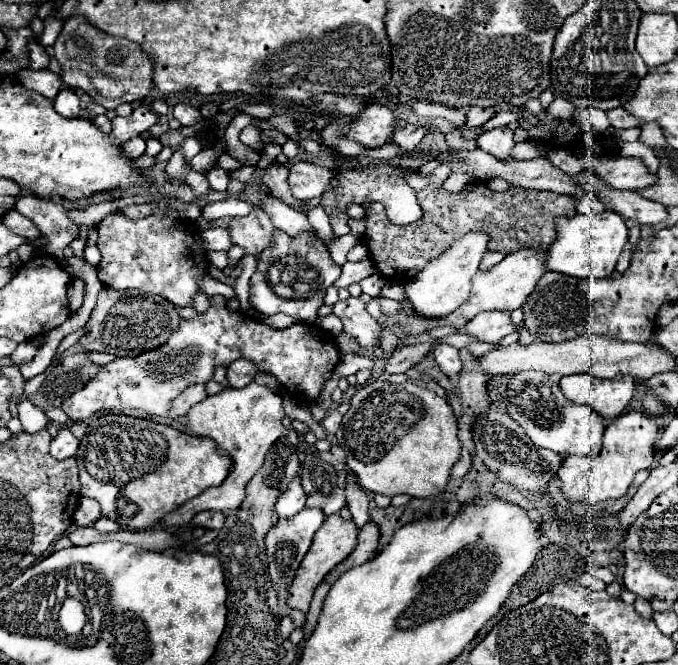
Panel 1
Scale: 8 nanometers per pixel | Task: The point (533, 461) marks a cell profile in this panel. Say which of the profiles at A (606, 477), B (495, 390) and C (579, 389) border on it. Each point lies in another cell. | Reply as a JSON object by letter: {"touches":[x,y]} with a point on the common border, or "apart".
{"A":{"touches":[561,466]},"B":{"touches":[524,431]},"C":"apart"}

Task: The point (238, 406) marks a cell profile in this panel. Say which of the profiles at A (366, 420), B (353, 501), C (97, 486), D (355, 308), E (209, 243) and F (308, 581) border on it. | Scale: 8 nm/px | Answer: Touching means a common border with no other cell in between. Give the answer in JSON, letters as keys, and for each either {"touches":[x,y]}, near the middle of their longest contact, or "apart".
{"A":"apart","B":"apart","C":{"touches":[207,488]},"D":"apart","E":"apart","F":"apart"}

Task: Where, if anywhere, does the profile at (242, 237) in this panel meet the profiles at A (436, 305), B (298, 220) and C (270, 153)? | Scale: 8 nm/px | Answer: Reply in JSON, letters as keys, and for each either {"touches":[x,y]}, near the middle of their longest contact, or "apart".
{"A":"apart","B":{"touches":[267,216]},"C":"apart"}

